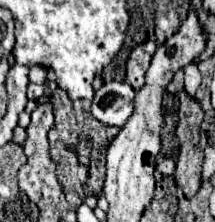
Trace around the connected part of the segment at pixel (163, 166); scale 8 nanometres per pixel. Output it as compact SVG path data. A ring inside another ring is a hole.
M158 156L156 168L158 168L158 172L160 172L162 176L172 176L172 174L174 174L174 168L176 168L176 162L174 162L174 158Z

